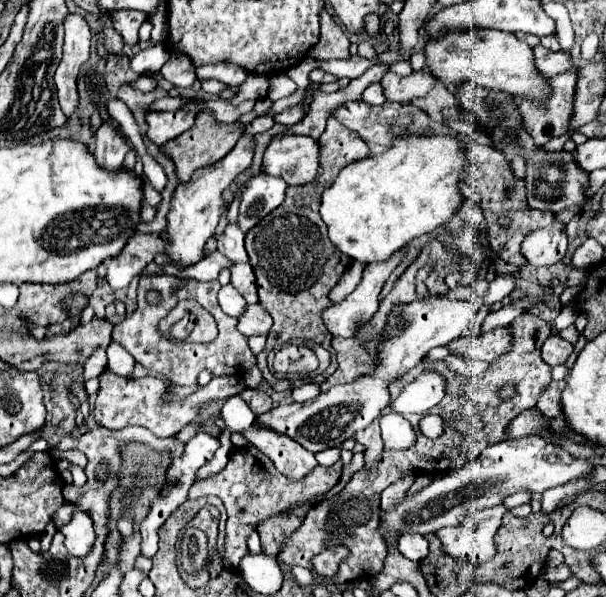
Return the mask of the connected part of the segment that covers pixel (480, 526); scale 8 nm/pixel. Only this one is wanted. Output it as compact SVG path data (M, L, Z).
M504 505L482 509L468 515L462 525L440 529L436 535L442 543L446 555L472 563L486 563L496 553L494 535L500 527L502 515L506 513Z

